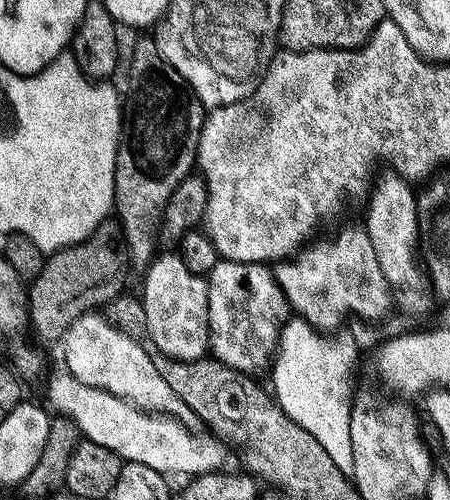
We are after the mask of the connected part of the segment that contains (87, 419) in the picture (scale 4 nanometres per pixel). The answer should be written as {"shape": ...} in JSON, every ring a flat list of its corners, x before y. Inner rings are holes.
{"shape":[[59,371,50,381,49,408,73,422,79,434,92,443,108,447,123,462,143,465,154,473,212,473,221,470,226,461,227,446,213,435,193,437,187,426,176,417,144,413,123,397,103,389,88,387,69,373]]}

